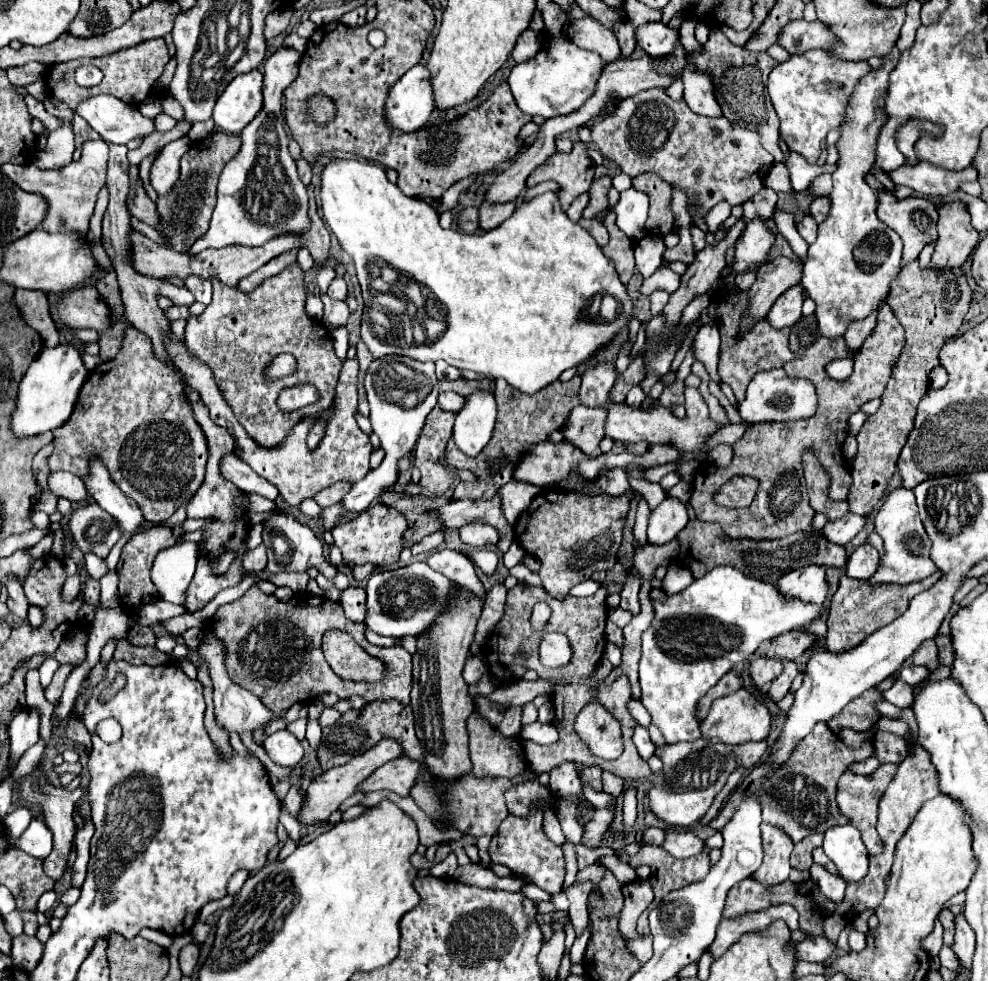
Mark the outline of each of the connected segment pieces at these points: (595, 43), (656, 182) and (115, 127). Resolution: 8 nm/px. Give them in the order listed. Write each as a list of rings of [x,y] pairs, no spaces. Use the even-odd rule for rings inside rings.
[[[592,18],[572,20],[568,28],[570,40],[590,52],[598,52],[600,58],[610,62],[608,58],[620,58],[620,46],[614,34],[610,34],[602,24],[598,24]]]
[[[640,174],[632,180],[632,186],[636,190],[642,190],[650,198],[650,212],[646,221],[649,233],[665,236],[674,230],[674,215],[670,208],[672,192],[668,184],[656,174]]]
[[[114,96],[88,98],[76,110],[110,144],[128,144],[132,138],[154,132],[154,120],[144,118],[138,106],[126,104]]]

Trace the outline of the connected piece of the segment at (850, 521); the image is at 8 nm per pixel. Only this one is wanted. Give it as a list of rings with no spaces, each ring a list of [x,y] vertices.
[[[848,512],[844,518],[834,520],[834,522],[828,522],[828,524],[822,528],[822,534],[824,534],[828,540],[836,542],[836,544],[846,544],[846,542],[850,542],[864,526],[866,526],[866,516]]]

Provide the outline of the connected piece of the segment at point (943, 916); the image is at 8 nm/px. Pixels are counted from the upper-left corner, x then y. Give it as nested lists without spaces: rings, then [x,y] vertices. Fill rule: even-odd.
[[[944,908],[944,910],[940,912],[938,920],[940,920],[940,924],[944,926],[944,944],[952,946],[952,940],[954,940],[954,928],[956,928],[956,924],[954,924],[954,914],[952,914],[948,908]]]

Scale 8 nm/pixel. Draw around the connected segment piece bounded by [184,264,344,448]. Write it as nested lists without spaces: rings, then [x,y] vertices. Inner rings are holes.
[[[298,264],[264,280],[264,284],[250,294],[244,294],[238,288],[228,288],[218,280],[212,280],[212,286],[212,304],[204,310],[204,314],[188,320],[186,324],[186,348],[212,370],[224,400],[248,436],[260,446],[272,448],[284,440],[300,416],[316,416],[316,412],[324,412],[324,408],[332,404],[332,392],[344,362],[336,358],[326,326],[304,312],[306,292],[302,288],[302,270]],[[280,352],[296,356],[298,372],[276,384],[266,384],[262,370]],[[292,384],[314,384],[320,400],[291,413],[282,412],[276,404],[278,394],[284,388],[292,388]]]

